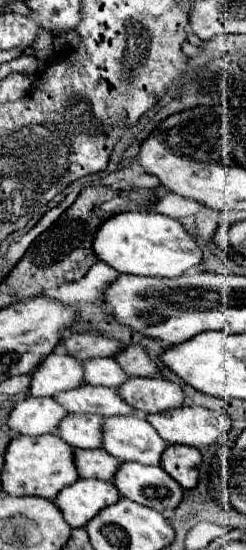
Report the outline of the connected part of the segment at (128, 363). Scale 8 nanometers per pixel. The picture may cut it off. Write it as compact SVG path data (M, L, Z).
M130 344L114 354L114 360L122 366L128 376L154 376L158 372L154 360L146 354L146 350L138 344Z

